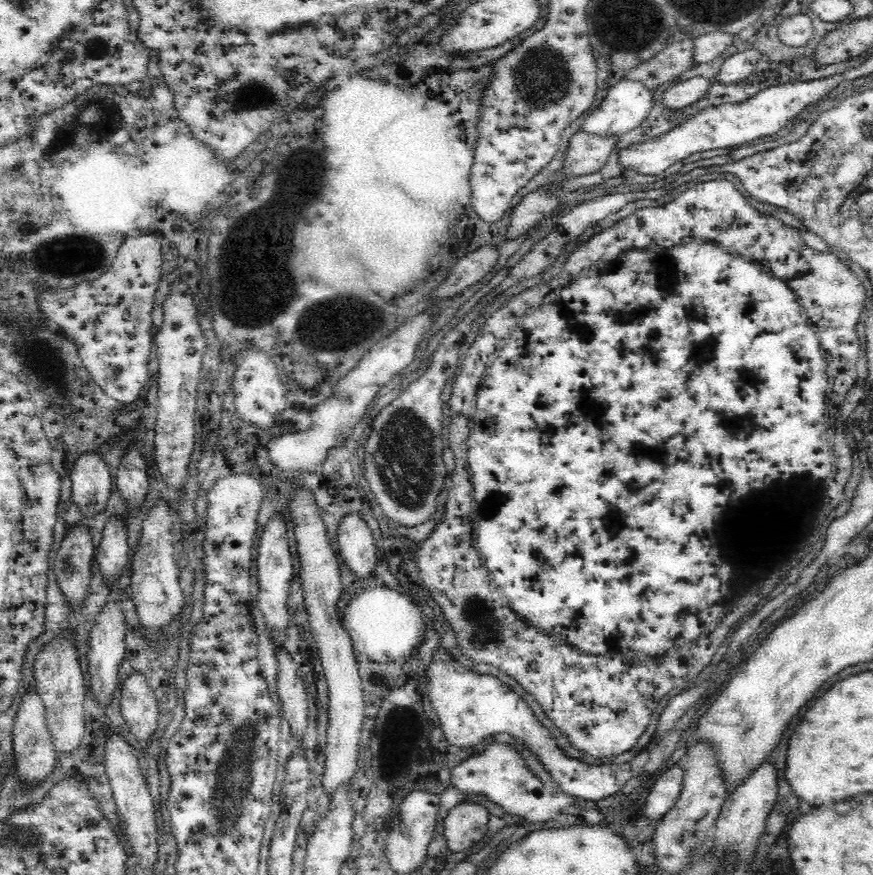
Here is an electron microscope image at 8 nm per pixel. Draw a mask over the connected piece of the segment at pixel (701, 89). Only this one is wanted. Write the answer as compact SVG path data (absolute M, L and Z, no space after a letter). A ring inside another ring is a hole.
M695 76L684 82L676 83L664 92L662 103L668 110L684 108L684 106L700 100L708 92L708 84L710 84L710 79L701 76Z

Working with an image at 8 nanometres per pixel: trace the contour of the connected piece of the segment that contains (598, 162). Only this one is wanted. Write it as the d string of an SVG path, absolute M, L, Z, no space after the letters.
M577 130L569 140L562 168L563 177L588 176L604 166L619 136L597 136L594 133Z

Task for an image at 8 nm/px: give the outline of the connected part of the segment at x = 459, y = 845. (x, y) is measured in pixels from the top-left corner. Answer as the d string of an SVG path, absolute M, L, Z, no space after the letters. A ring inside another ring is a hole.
M464 800L448 811L444 821L444 835L448 849L462 852L476 842L488 830L488 810L484 805Z

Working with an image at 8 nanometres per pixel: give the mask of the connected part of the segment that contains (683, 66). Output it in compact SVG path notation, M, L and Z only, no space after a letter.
M692 39L674 41L668 44L656 56L628 70L628 80L636 80L651 91L658 85L672 80L680 73L686 72L694 62L694 43Z

